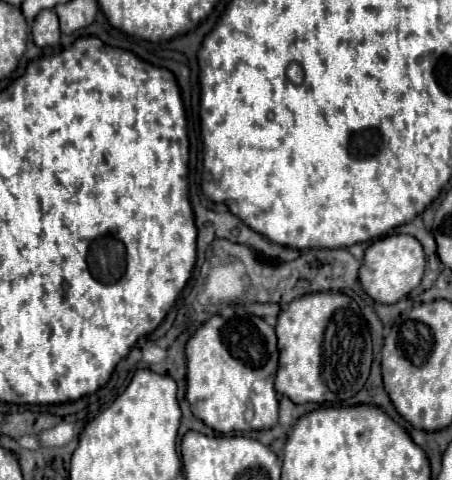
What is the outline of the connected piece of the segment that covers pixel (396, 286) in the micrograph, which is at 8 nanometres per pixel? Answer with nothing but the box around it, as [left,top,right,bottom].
[359,235,425,303]

